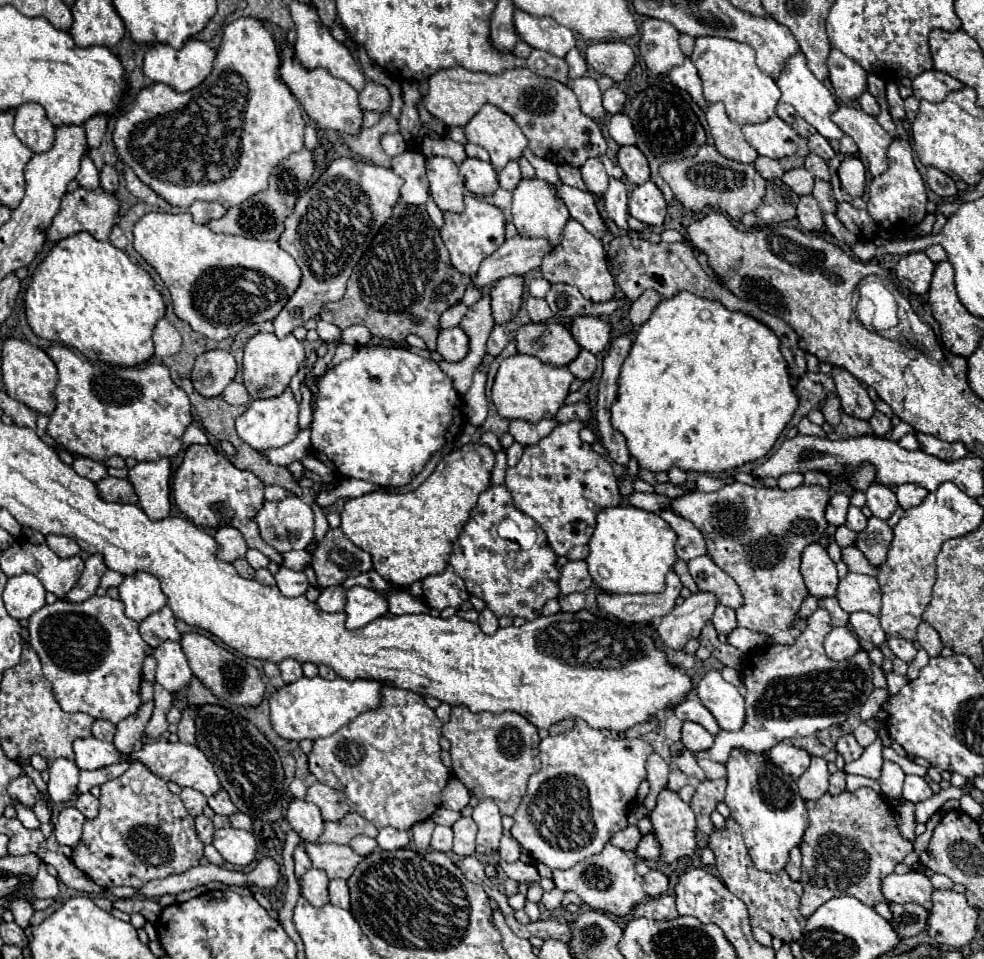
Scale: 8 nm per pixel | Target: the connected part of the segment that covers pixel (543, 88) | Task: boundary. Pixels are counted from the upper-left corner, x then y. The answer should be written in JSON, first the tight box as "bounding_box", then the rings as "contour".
{"bounding_box":[424,67,606,169],"contour":[[[452,67],[452,69],[440,69],[430,77],[430,91],[424,97],[424,107],[438,117],[440,121],[444,121],[448,127],[464,127],[478,111],[484,103],[492,103],[496,105],[500,111],[508,113],[518,127],[522,129],[522,133],[528,137],[530,141],[530,151],[546,161],[552,161],[554,165],[572,165],[576,169],[580,169],[580,165],[584,165],[586,159],[590,157],[598,157],[606,153],[606,141],[602,137],[600,127],[586,117],[580,111],[578,99],[574,95],[574,91],[558,81],[548,81],[544,77],[538,77],[536,73],[532,73],[528,67],[520,67],[520,69],[506,69],[500,75],[490,75],[490,73],[474,73],[468,71],[464,67]]]}

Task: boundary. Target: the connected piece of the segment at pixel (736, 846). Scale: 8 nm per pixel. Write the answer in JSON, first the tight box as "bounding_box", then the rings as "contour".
{"bounding_box":[708,819,806,943],"contour":[[[726,819],[726,829],[716,829],[710,835],[708,847],[716,855],[716,869],[720,873],[720,879],[728,887],[728,891],[746,903],[750,913],[750,923],[766,929],[776,939],[790,941],[790,943],[798,941],[802,937],[802,929],[806,923],[806,919],[798,911],[802,885],[790,881],[786,871],[778,871],[778,873],[758,871],[746,851],[742,829],[734,819]]]}

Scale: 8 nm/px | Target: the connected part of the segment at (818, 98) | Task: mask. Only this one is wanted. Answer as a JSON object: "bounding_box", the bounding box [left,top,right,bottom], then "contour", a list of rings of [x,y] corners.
{"bounding_box":[778,53,844,141],"contour":[[[802,53],[800,55],[794,55],[794,57],[790,57],[786,61],[786,67],[782,69],[780,79],[778,79],[778,87],[782,91],[782,101],[788,103],[788,105],[792,105],[796,109],[796,113],[802,119],[806,119],[822,137],[826,137],[828,141],[840,141],[840,137],[844,137],[842,129],[830,119],[830,115],[838,109],[838,103],[832,97],[830,89],[812,75],[812,71],[808,69],[806,59],[804,59]]]}

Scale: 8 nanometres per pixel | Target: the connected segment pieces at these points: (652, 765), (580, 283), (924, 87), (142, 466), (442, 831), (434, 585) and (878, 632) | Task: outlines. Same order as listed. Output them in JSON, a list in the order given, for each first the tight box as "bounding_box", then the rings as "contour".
[{"bounding_box":[644,753,668,811],"contour":[[[652,753],[646,761],[646,771],[648,771],[648,783],[650,783],[650,793],[648,797],[644,799],[644,807],[650,811],[654,805],[656,805],[656,797],[658,793],[662,791],[662,787],[668,783],[668,763],[658,755],[658,753]]]},{"bounding_box":[540,219,616,303],"contour":[[[570,219],[566,223],[562,243],[544,257],[544,261],[540,265],[540,271],[542,271],[544,279],[548,279],[550,283],[568,283],[568,285],[578,287],[580,293],[594,303],[610,301],[616,293],[614,279],[612,279],[612,275],[608,271],[608,265],[606,265],[606,253],[604,253],[602,241],[598,237],[594,237],[592,233],[588,233],[574,219]]]},{"bounding_box":[912,71,964,103],"contour":[[[924,71],[922,75],[918,75],[914,81],[912,81],[912,89],[914,89],[914,97],[918,101],[930,101],[930,103],[940,103],[944,101],[944,97],[950,93],[950,91],[960,91],[964,85],[950,77],[948,73],[942,73],[942,71]]]},{"bounding_box":[128,461,170,521],"contour":[[[144,461],[128,471],[128,481],[138,495],[138,507],[152,519],[160,521],[170,515],[170,461]]]},{"bounding_box":[430,827,452,853],"contour":[[[436,827],[434,833],[432,833],[432,841],[430,841],[430,847],[436,849],[436,851],[444,851],[448,853],[452,849],[452,829],[450,827]]]},{"bounding_box":[422,565,468,611],"contour":[[[446,565],[444,573],[422,579],[422,589],[424,589],[426,605],[438,611],[442,611],[444,607],[460,609],[460,605],[468,599],[464,581],[454,573],[450,565]]]},{"bounding_box":[850,611,886,645],"contour":[[[866,611],[850,613],[850,627],[860,639],[868,639],[874,645],[882,645],[886,641],[886,633],[880,627],[880,619]]]}]

